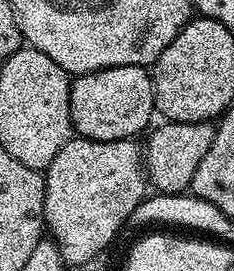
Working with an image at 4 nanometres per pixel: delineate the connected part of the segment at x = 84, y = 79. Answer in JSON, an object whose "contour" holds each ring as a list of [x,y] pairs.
{"contour":[[[117,66],[91,74],[79,74],[71,81],[70,115],[77,137],[101,142],[137,139],[138,133],[151,125],[150,117],[155,117],[155,114],[154,80],[147,67]]]}

